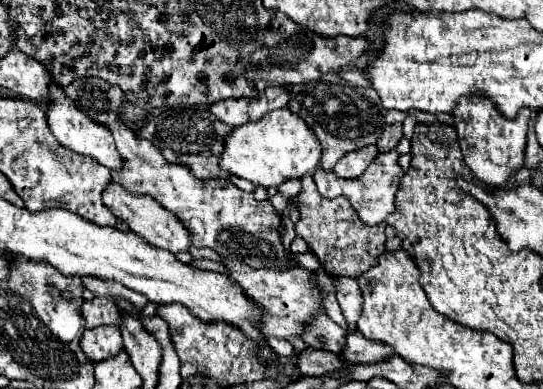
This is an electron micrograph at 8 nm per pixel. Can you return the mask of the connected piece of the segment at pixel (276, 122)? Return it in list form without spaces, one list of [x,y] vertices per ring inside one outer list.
[[[289,108],[273,110],[263,116],[259,122],[247,122],[245,126],[233,128],[233,132],[225,140],[225,150],[221,156],[221,168],[231,172],[233,176],[247,178],[257,186],[269,188],[279,186],[291,178],[303,178],[321,166],[319,140],[311,132],[311,128],[295,116]]]

